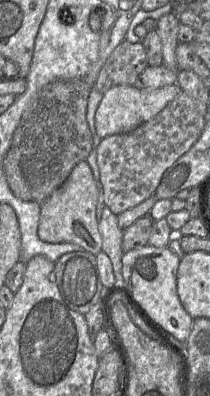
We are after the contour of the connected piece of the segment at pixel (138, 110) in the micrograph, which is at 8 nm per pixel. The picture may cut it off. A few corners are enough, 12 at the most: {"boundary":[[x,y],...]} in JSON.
{"boundary":[[117,85],[95,114],[102,139],[134,131],[181,93]]}

